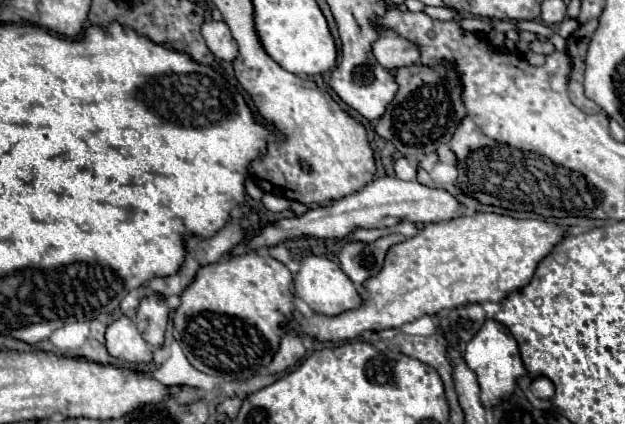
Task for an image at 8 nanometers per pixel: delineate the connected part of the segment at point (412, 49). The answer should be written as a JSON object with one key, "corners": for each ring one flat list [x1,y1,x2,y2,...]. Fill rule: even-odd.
{"corners":[[386,30,374,42,372,52,378,58,378,62,388,70,410,66,410,64,416,64,420,60,420,48,416,44,412,44,410,40,404,40,402,36,396,36,390,30]]}

